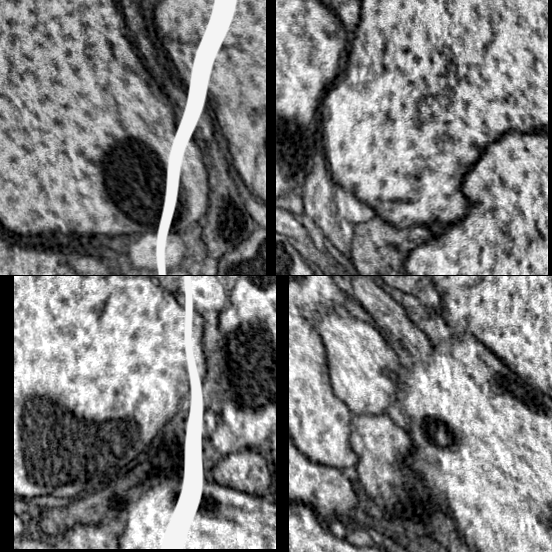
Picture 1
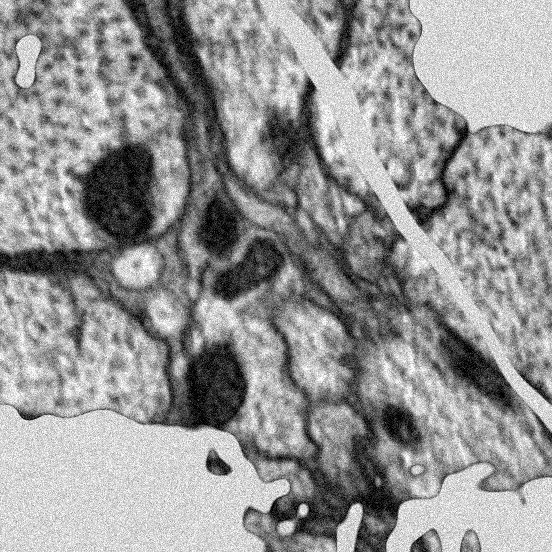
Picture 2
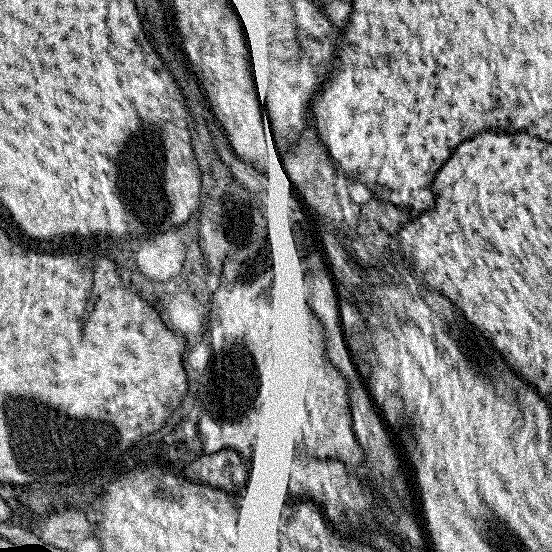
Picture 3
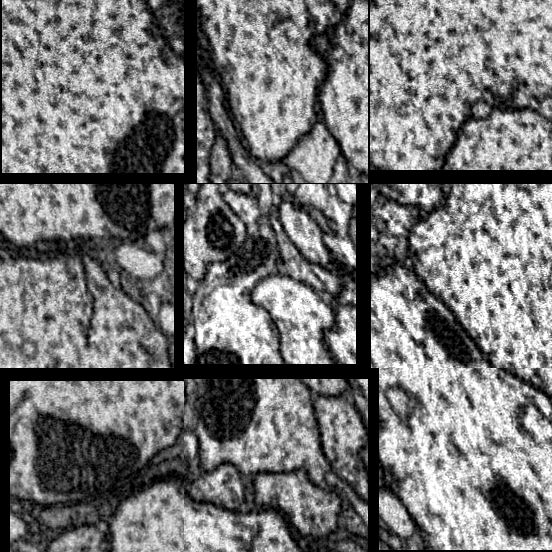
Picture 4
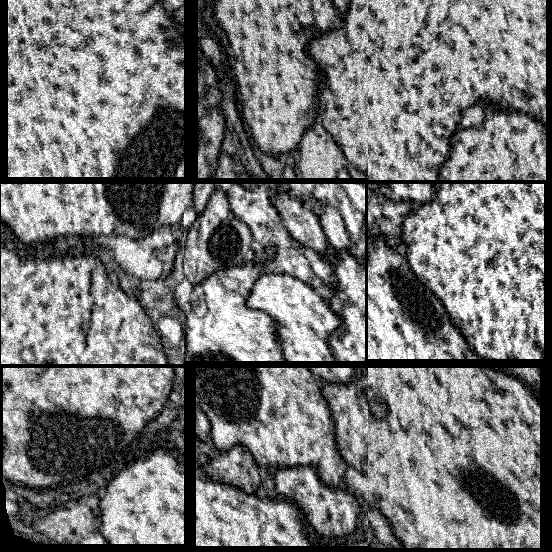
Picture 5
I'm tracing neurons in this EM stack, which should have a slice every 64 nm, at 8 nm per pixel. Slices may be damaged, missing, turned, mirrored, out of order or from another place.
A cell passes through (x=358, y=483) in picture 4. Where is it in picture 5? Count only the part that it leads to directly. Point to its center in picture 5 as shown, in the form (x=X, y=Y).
(x=359, y=425)

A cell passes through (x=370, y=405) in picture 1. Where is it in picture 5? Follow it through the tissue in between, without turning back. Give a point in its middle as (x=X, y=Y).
(x=307, y=319)

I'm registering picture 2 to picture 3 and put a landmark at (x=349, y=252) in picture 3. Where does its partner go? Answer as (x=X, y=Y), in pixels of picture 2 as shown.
(x=341, y=265)

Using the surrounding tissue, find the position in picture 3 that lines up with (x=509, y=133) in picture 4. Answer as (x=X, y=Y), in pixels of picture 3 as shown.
(x=501, y=152)

